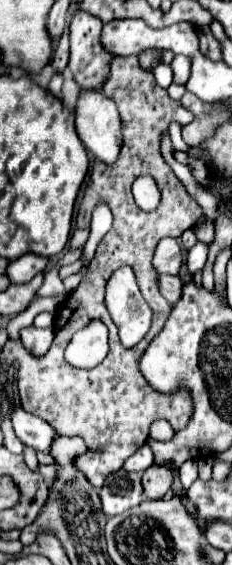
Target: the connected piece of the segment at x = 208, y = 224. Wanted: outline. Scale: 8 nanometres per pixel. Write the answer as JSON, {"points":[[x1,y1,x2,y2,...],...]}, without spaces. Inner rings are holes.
{"points":[[202,215,193,227,193,232,198,241,205,243,207,246,210,246,214,239,214,222,215,220]]}

